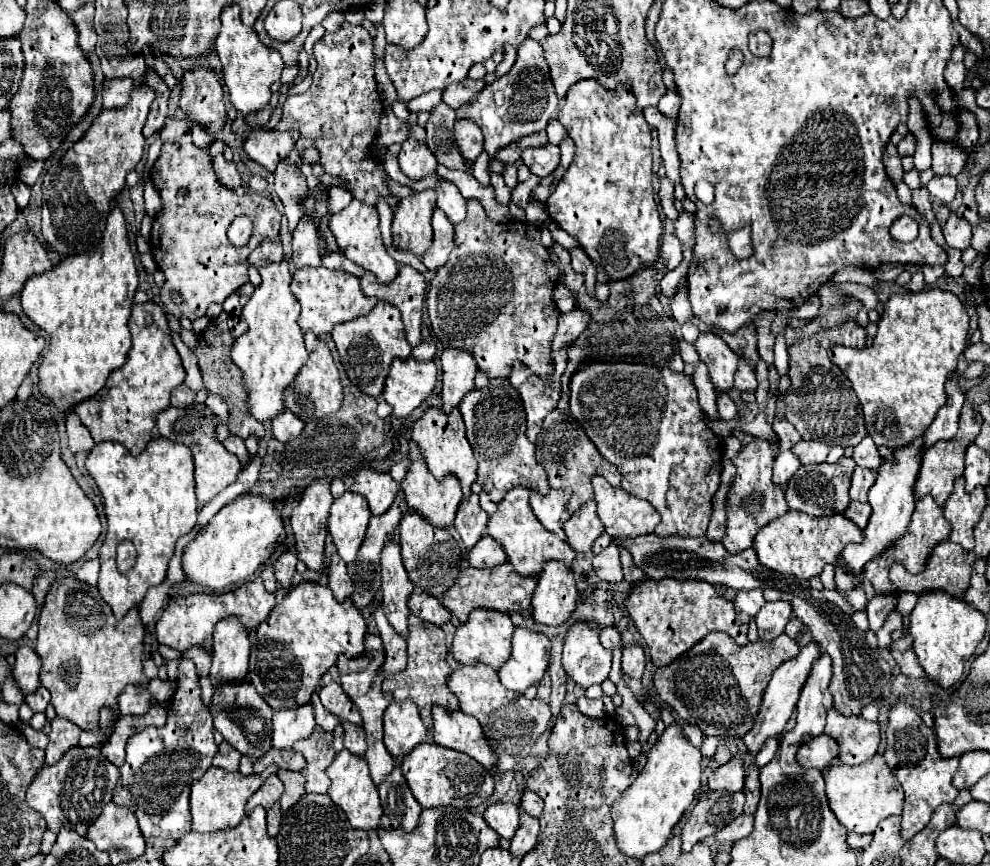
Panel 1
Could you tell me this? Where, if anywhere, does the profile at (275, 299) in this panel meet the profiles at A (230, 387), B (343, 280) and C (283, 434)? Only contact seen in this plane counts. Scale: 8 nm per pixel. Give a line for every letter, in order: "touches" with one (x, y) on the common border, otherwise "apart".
A: touches (244, 382)
B: touches (299, 305)
C: touches (277, 414)

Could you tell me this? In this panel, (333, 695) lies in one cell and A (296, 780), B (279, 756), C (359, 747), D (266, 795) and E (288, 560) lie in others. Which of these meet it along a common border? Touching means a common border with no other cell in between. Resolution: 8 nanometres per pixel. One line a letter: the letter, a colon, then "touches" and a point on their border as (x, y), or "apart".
A: apart
B: apart
C: touches (350, 722)
D: apart
E: apart

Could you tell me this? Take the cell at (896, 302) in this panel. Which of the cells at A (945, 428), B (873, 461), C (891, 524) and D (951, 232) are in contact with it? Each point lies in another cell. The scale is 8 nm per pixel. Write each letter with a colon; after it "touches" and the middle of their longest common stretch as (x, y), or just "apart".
A: touches (944, 403)
B: touches (872, 439)
C: touches (907, 442)
D: apart

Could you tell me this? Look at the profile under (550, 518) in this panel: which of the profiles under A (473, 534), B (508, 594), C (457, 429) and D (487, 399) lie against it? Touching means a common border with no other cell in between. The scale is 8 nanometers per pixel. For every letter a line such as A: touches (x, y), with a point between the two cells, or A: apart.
A: apart
B: apart
C: apart
D: touches (540, 491)

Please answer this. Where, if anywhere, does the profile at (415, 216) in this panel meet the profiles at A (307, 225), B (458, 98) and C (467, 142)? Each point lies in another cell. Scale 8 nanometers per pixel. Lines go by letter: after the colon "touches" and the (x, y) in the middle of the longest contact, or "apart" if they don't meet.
A: apart
B: apart
C: apart

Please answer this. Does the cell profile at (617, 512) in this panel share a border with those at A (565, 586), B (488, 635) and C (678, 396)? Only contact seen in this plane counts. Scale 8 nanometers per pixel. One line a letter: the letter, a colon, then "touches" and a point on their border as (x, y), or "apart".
A: apart
B: apart
C: touches (644, 500)

